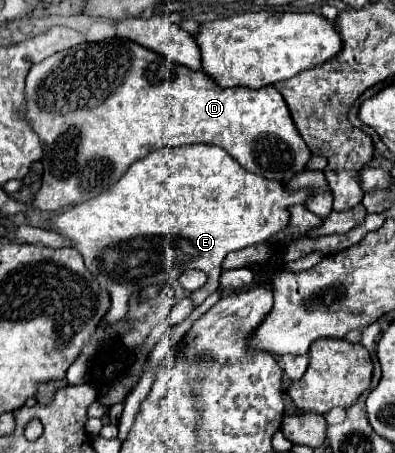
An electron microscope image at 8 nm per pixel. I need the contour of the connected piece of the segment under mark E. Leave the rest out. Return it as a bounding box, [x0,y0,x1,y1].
[51,145,313,385]

